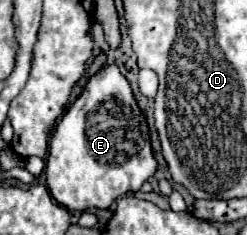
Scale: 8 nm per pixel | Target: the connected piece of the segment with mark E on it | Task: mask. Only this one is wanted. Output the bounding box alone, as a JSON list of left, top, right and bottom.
[45,64,157,210]

